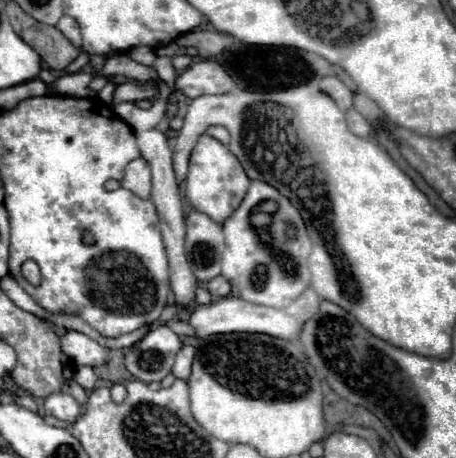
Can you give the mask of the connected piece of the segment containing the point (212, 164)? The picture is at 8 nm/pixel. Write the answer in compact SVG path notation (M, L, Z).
M209 134L199 136L197 146L193 148L189 158L189 174L185 180L187 200L195 210L211 216L217 222L223 222L241 204L249 182L251 180L243 172L239 160L229 152L227 146L223 146L219 140L215 140Z

